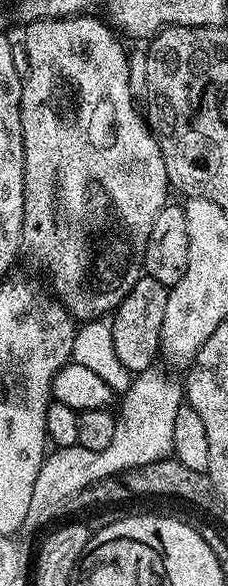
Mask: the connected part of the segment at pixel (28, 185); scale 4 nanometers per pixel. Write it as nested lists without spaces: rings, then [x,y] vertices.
[[[76,16],[74,18],[41,18],[38,22],[26,23],[21,44],[28,57],[28,72],[22,79],[21,92],[21,132],[23,133],[23,191],[25,192],[25,208],[23,209],[22,249],[27,249],[31,258],[39,262],[47,262],[51,269],[51,278],[55,281],[54,297],[62,302],[64,308],[71,313],[72,318],[80,323],[91,322],[110,315],[119,307],[121,300],[129,296],[129,288],[137,284],[143,274],[143,257],[145,244],[149,242],[149,232],[153,232],[153,220],[157,220],[157,212],[168,205],[167,172],[165,160],[161,156],[161,148],[157,144],[147,119],[135,107],[136,95],[130,88],[130,68],[128,57],[122,46],[115,40],[112,27],[106,21],[92,16]]]

